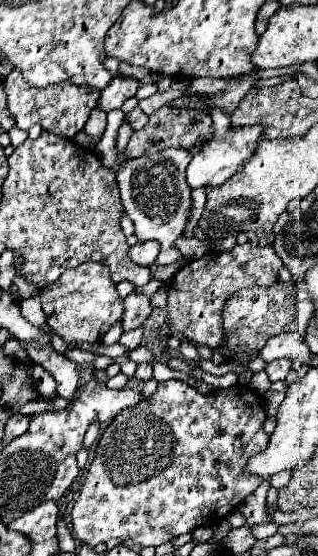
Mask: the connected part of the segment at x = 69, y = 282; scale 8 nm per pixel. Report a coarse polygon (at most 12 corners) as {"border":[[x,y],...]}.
{"border":[[106,264],[40,288],[48,326],[96,344],[124,304]]}

